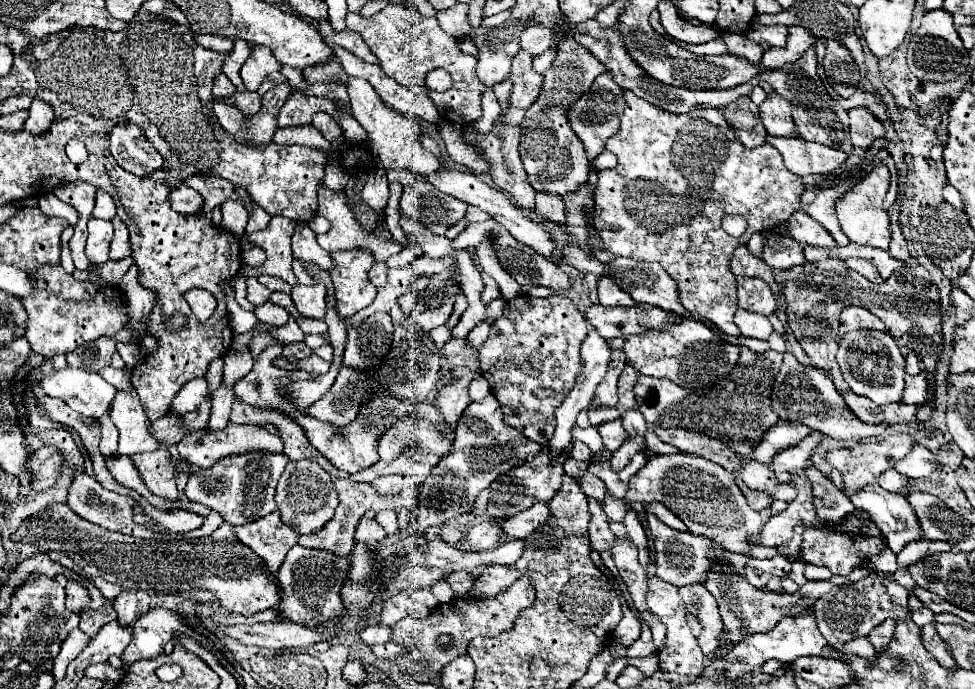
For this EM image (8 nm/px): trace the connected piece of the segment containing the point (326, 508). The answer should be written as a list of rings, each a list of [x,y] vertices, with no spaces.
[[[296,461],[296,463],[288,463],[284,473],[278,479],[278,487],[276,487],[276,505],[280,511],[280,519],[284,521],[284,525],[296,529],[300,535],[312,535],[316,531],[320,531],[324,527],[324,523],[328,523],[338,507],[338,493],[334,489],[334,481],[328,473],[322,471],[322,467],[318,467],[312,461]]]

